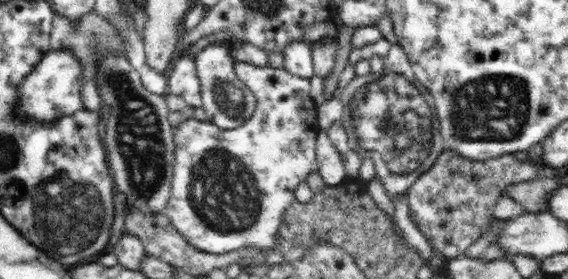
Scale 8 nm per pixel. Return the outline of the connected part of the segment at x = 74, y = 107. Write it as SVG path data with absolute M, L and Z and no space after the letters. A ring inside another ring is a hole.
M70 50L50 51L34 66L18 88L20 106L16 117L29 121L53 121L78 114L82 108L82 65Z

